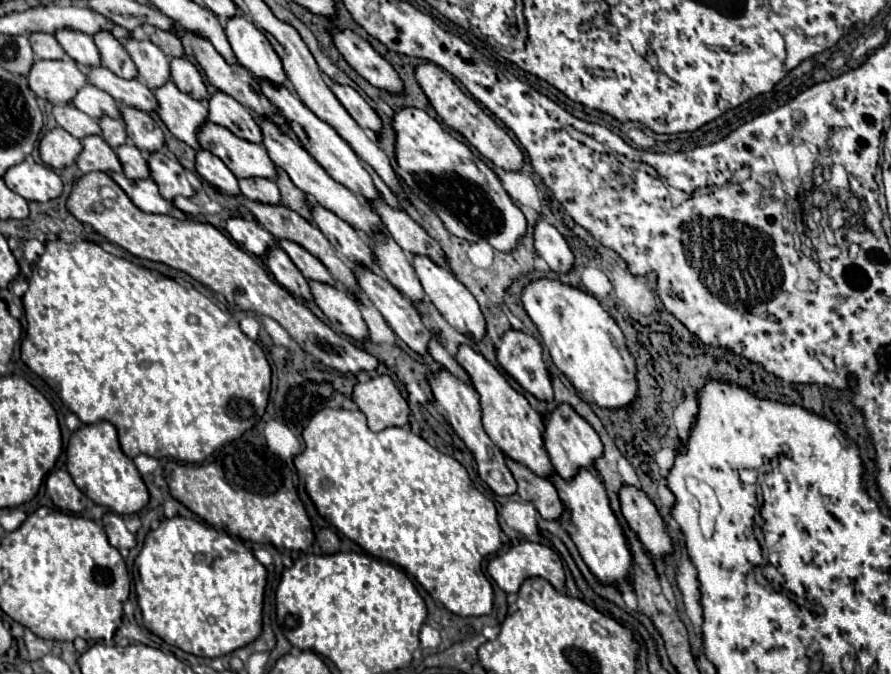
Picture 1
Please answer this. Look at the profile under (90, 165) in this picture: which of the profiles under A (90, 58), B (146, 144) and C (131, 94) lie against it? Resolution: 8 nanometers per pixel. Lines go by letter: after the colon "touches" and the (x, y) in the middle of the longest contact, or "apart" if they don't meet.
A: apart
B: apart
C: apart

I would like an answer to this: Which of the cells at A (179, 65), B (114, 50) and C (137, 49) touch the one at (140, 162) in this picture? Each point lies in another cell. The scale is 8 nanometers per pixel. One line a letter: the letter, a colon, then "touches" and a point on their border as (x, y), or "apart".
A: apart
B: apart
C: apart

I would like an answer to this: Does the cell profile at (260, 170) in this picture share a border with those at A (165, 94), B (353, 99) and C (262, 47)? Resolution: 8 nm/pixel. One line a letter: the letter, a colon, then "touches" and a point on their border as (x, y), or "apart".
A: touches (198, 135)
B: apart
C: apart

